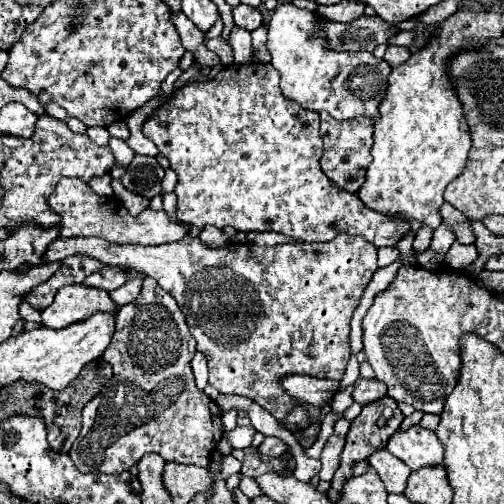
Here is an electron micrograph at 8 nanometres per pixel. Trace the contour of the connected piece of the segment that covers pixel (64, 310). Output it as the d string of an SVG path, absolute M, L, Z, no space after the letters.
M86 285L62 287L56 293L54 303L42 311L42 325L50 329L64 329L76 321L90 317L98 309L116 309L116 303L106 291Z

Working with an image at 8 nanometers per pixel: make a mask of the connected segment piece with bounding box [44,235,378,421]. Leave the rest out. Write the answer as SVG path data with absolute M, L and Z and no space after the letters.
M190 235L184 237L184 241L158 247L114 245L100 237L76 237L52 241L44 253L44 261L60 261L76 253L96 257L106 265L130 267L154 277L158 285L178 301L190 333L198 341L198 351L208 359L210 385L220 393L244 395L260 403L278 421L282 421L288 409L298 403L278 385L280 377L300 373L332 381L342 379L350 359L350 319L378 269L376 247L368 245L364 237L352 235L336 235L328 243L280 243L264 247L256 243L228 243L218 249L210 249Z

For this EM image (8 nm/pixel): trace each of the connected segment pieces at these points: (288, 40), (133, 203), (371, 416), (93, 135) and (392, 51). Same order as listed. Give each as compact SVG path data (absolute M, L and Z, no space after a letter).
M278 3L268 23L266 47L272 57L270 63L280 73L280 89L284 97L310 111L328 111L338 121L360 115L376 119L392 67L368 51L348 53L328 49L324 31L314 31L316 27L318 21L314 13L298 9L292 3Z
M114 179L112 181L112 189L114 189L114 195L122 201L122 205L132 215L138 215L140 211L148 209L148 199L146 197L136 197L136 193L128 193L128 189L124 189L124 185L120 183L120 179Z
M382 397L380 401L374 401L372 405L366 405L362 407L362 413L352 421L350 425L350 431L346 435L346 447L344 447L344 453L342 453L342 459L340 459L340 467L332 479L332 487L328 491L328 497L332 499L332 503L338 501L340 497L340 489L344 485L344 481L348 481L352 477L352 465L356 461L364 461L368 459L374 451L378 449L384 449L386 447L386 441L392 433L396 433L396 429L402 425L404 421L404 415L402 411L398 409L398 401L392 401L392 397Z
M90 127L86 133L88 133L90 139L94 139L94 143L100 145L100 147L108 145L108 141L110 141L110 133L106 131L106 127L94 127L94 129Z
M388 45L388 51L386 51L386 55L384 55L384 59L386 59L392 67L402 65L408 57L410 57L410 49L408 49L408 47L398 47L398 45Z

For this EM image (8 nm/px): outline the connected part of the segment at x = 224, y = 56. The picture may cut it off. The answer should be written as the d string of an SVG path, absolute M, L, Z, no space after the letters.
M222 37L210 39L210 41L206 43L206 47L208 47L210 51L214 51L214 53L220 57L222 65L232 65L232 63L234 63L234 57L232 57L232 45L230 45L226 39L222 39Z

